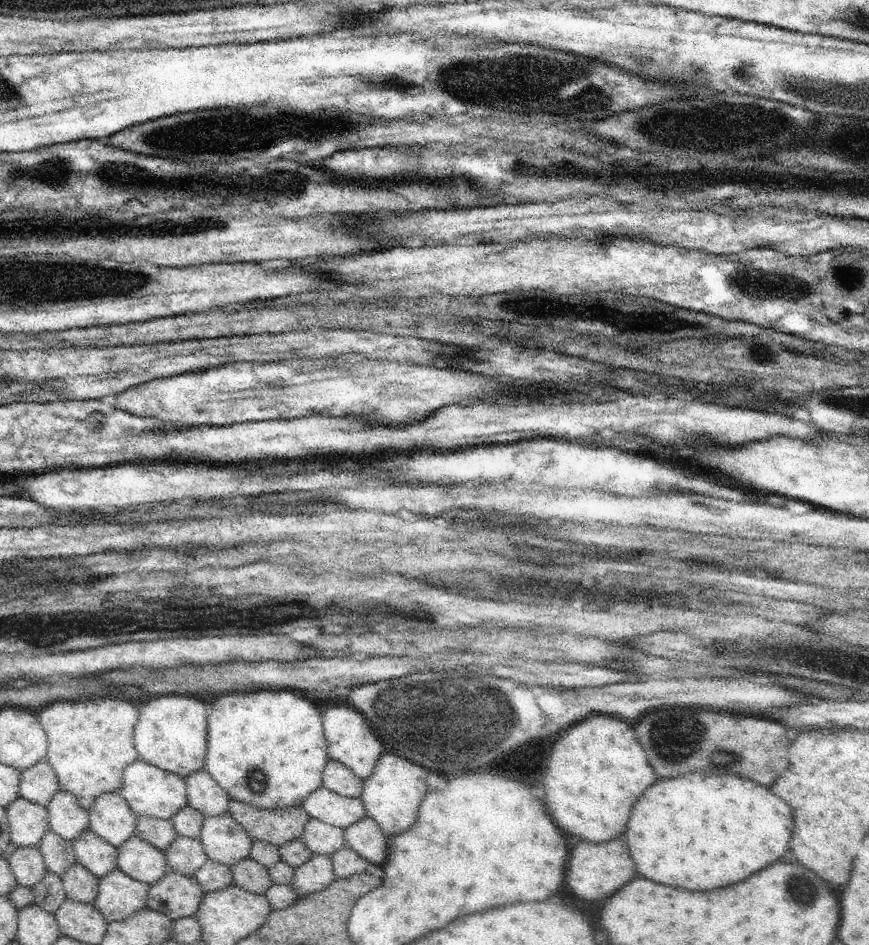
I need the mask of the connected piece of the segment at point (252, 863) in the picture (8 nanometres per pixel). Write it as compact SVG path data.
M248 856L231 868L233 884L256 894L265 894L273 884L268 869Z

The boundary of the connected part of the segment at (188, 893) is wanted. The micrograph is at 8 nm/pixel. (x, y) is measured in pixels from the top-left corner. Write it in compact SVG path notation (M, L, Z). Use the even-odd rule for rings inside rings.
M167 870L150 886L145 908L166 914L171 921L195 916L205 892L193 876Z

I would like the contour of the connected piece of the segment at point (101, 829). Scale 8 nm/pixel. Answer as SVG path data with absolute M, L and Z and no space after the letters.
M119 791L104 792L89 810L89 830L118 849L135 835L138 818Z

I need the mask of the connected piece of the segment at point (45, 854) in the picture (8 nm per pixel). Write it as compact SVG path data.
M48 830L48 832L44 834L39 848L47 872L52 872L52 874L60 877L76 860L73 842L62 840L62 838L56 835L56 832L52 832L52 830Z

